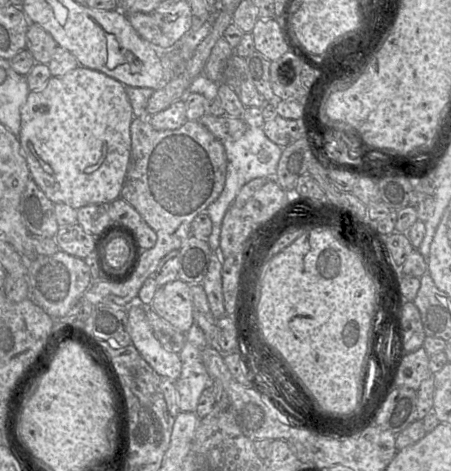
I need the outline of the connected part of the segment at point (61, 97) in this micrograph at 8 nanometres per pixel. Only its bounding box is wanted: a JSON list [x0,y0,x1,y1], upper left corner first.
[18,66,133,210]

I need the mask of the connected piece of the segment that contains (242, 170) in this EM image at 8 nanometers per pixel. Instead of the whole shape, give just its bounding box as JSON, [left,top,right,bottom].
[205,126,283,251]

